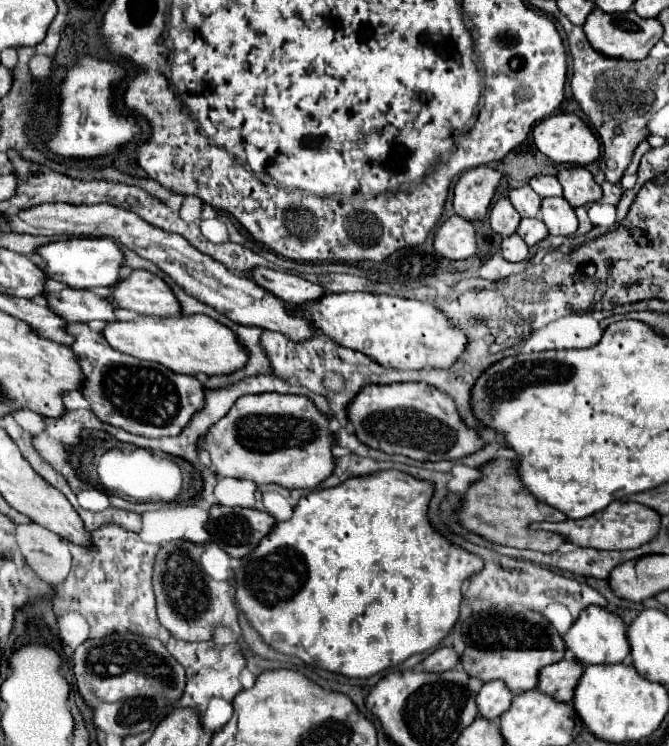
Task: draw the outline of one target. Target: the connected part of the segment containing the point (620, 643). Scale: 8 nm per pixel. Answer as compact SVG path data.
M588 606L580 612L578 620L572 624L572 628L562 636L566 642L566 650L574 656L576 662L588 666L588 664L620 664L630 648L626 640L626 626L624 622L610 610L600 606Z

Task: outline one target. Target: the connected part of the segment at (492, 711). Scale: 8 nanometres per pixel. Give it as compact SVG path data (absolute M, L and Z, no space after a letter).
M500 680L486 682L476 698L478 714L488 720L500 718L500 714L510 706L510 702L512 702L512 692Z

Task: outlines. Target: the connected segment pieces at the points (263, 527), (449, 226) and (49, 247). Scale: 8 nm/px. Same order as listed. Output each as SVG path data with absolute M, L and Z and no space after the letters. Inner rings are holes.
M214 504L210 508L210 538L232 558L250 554L272 530L274 518L256 508Z
M460 216L448 218L434 238L434 250L450 260L466 260L476 252L476 248L476 230Z
M68 238L40 246L38 256L44 260L46 276L68 284L70 288L112 286L118 282L118 268L122 266L122 252L110 238Z

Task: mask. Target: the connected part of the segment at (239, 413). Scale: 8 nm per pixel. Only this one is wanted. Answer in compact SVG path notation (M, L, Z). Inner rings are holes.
M268 392L268 394L248 394L248 396L242 396L238 398L238 402L230 408L230 412L218 420L214 424L214 430L210 430L210 436L212 440L216 440L214 446L208 448L210 452L210 464L214 466L214 472L218 476L230 476L230 478L240 478L240 480L252 480L256 482L258 486L264 486L264 484L278 484L282 488L314 488L316 484L320 484L324 478L328 478L334 470L334 456L332 456L332 436L328 432L328 420L316 410L316 406L312 404L312 400L308 400L306 396L294 396L294 394L278 394L278 392Z

